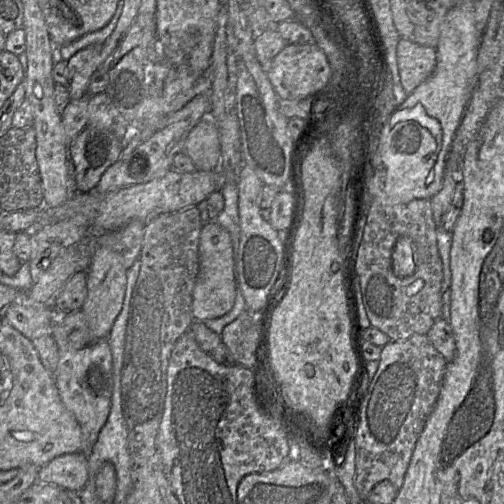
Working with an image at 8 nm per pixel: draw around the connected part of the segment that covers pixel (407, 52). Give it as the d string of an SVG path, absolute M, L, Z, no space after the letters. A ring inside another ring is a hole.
M400 38L396 55L400 81L407 95L412 93L435 70L437 52L433 47Z

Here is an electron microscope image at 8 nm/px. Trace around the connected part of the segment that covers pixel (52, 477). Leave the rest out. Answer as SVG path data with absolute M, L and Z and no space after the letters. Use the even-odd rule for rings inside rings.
M84 453L64 454L39 468L38 481L55 483L80 492L88 480L88 457Z

